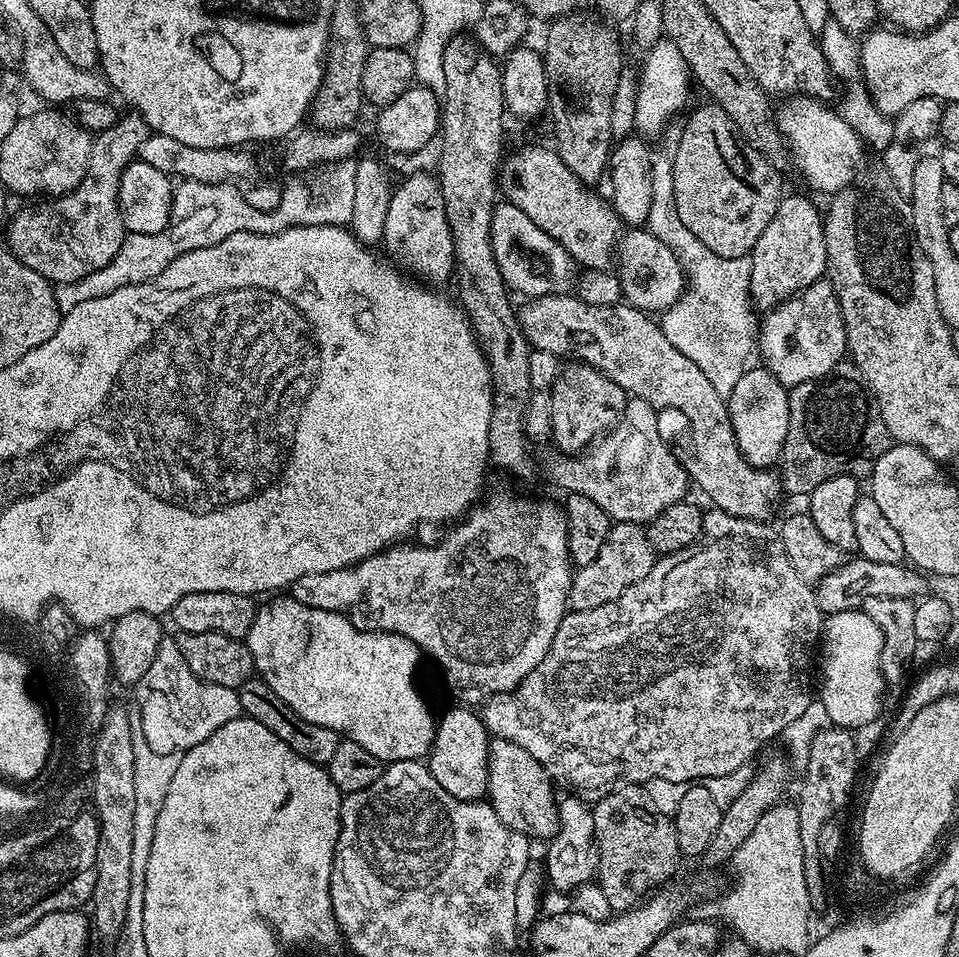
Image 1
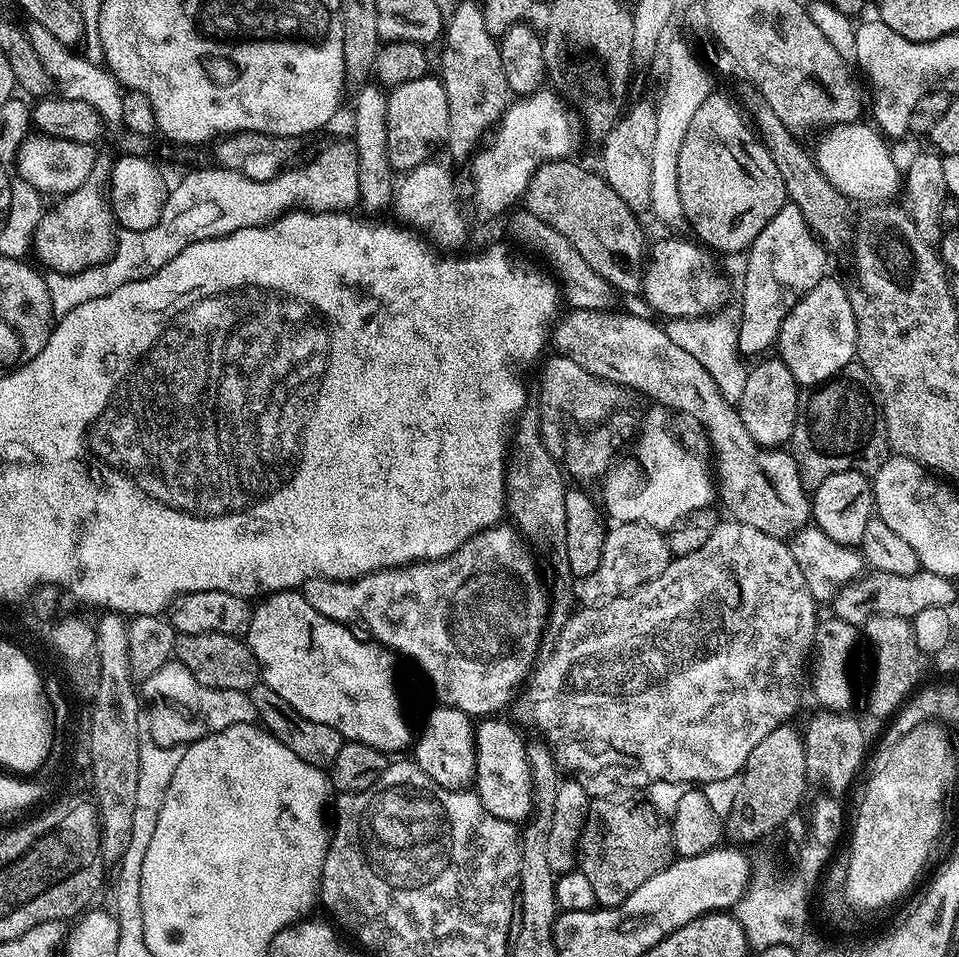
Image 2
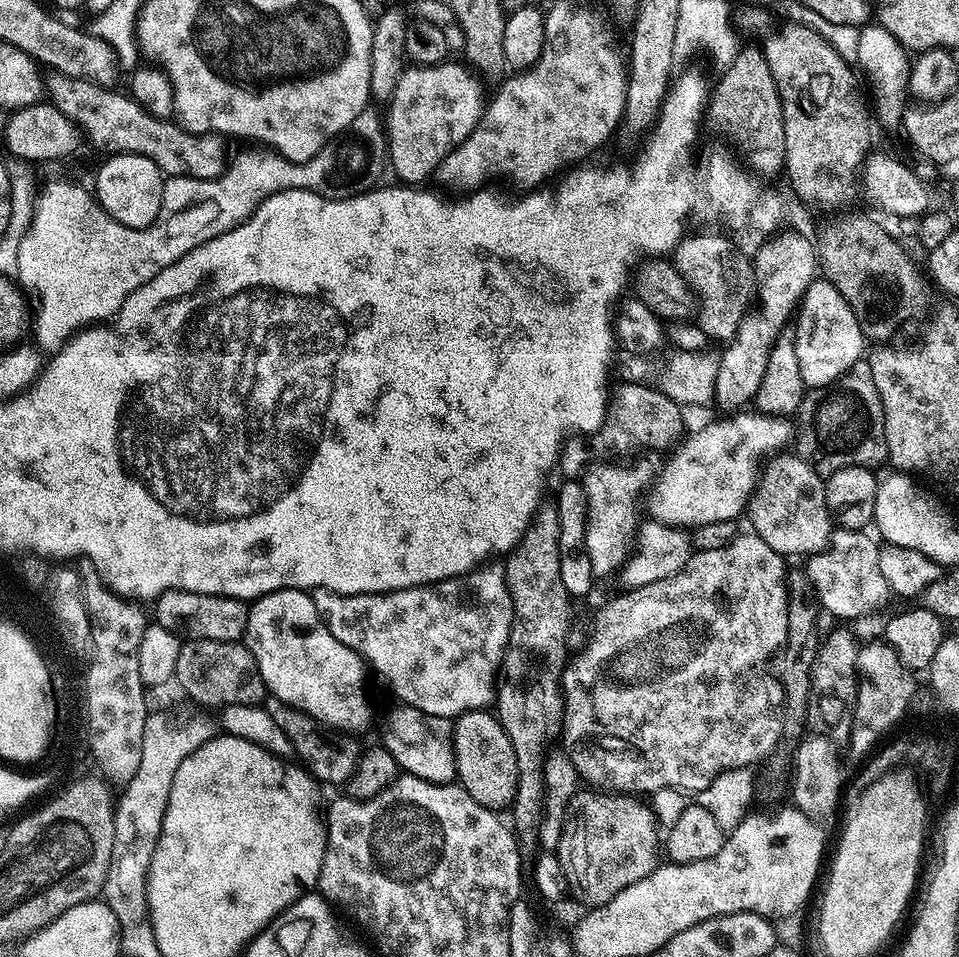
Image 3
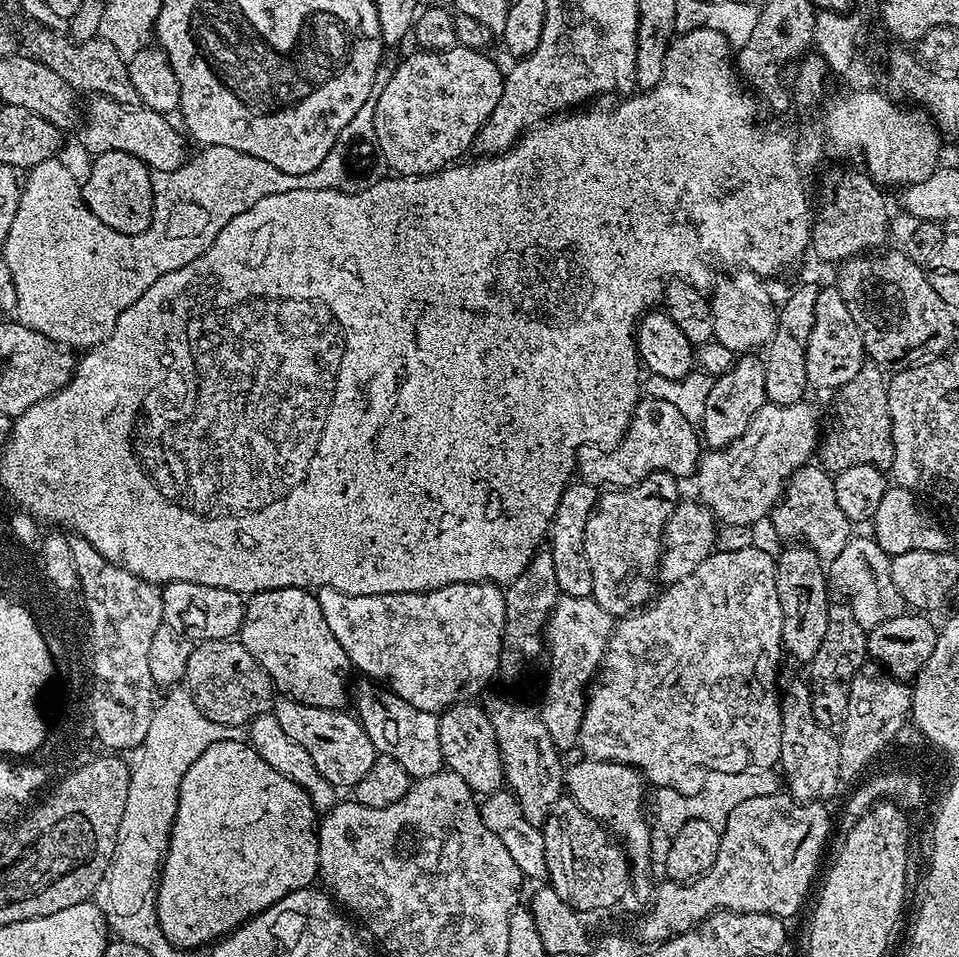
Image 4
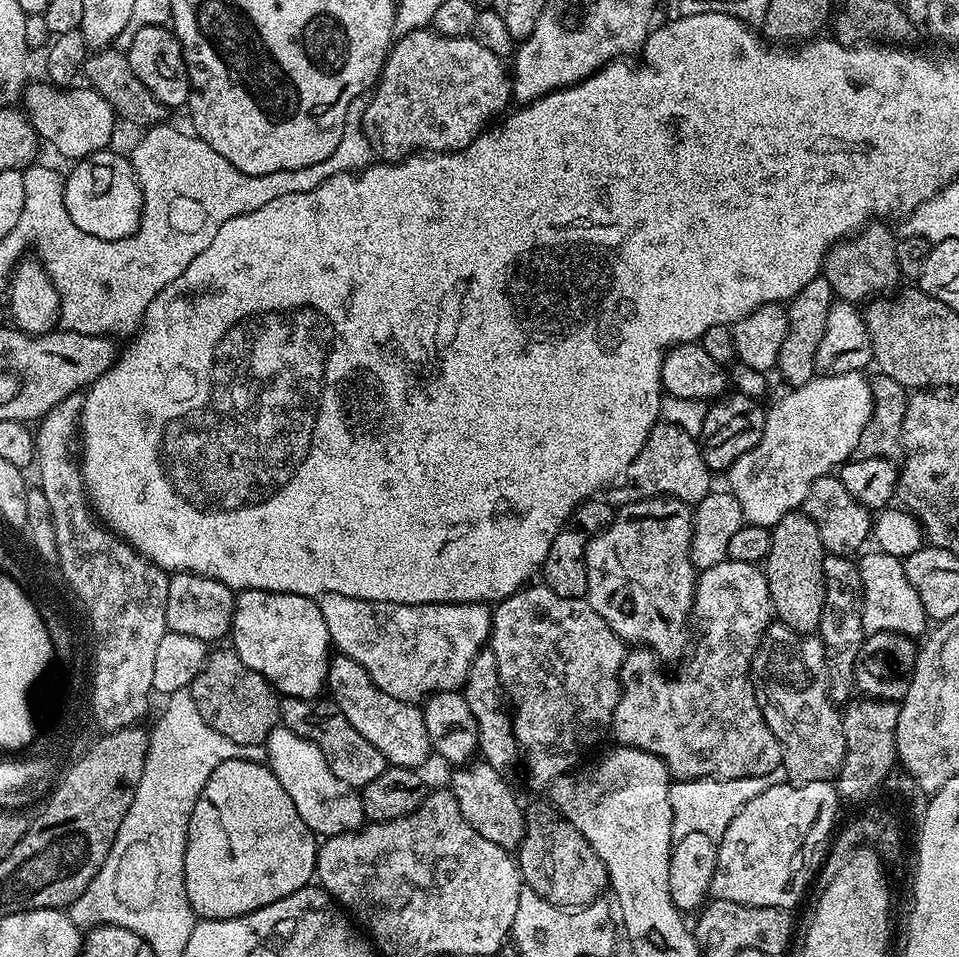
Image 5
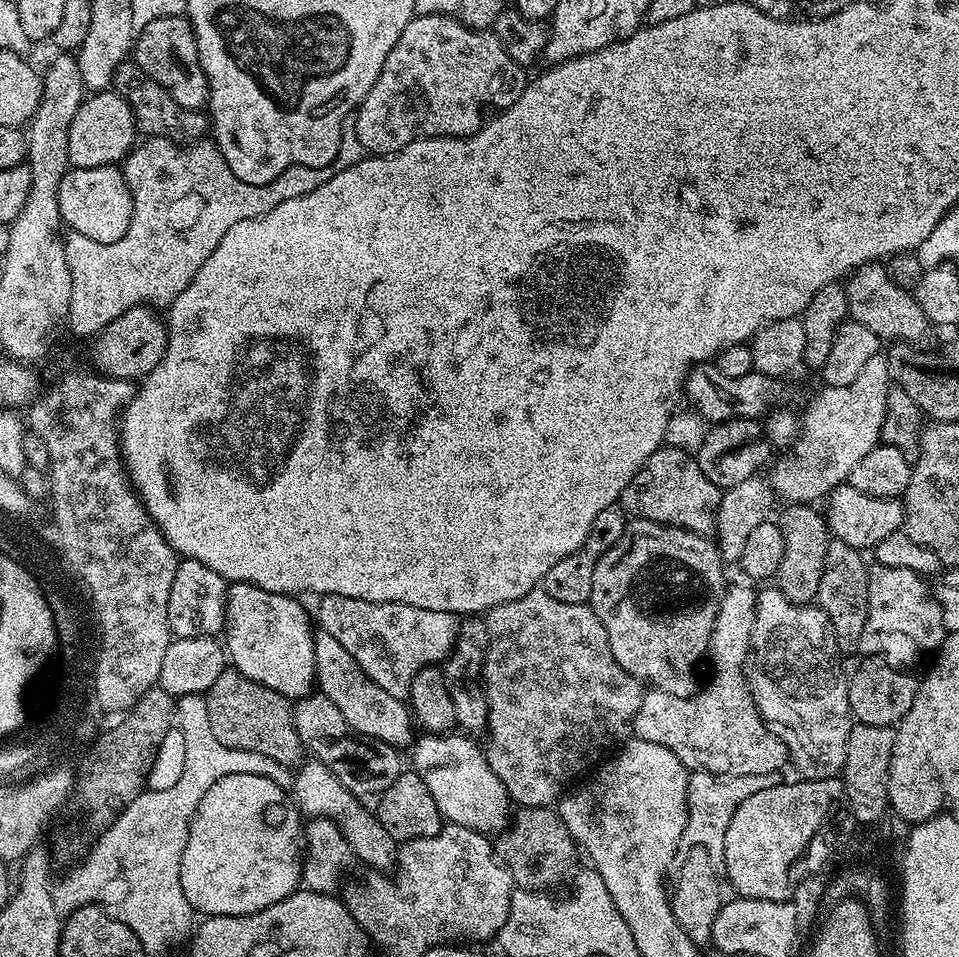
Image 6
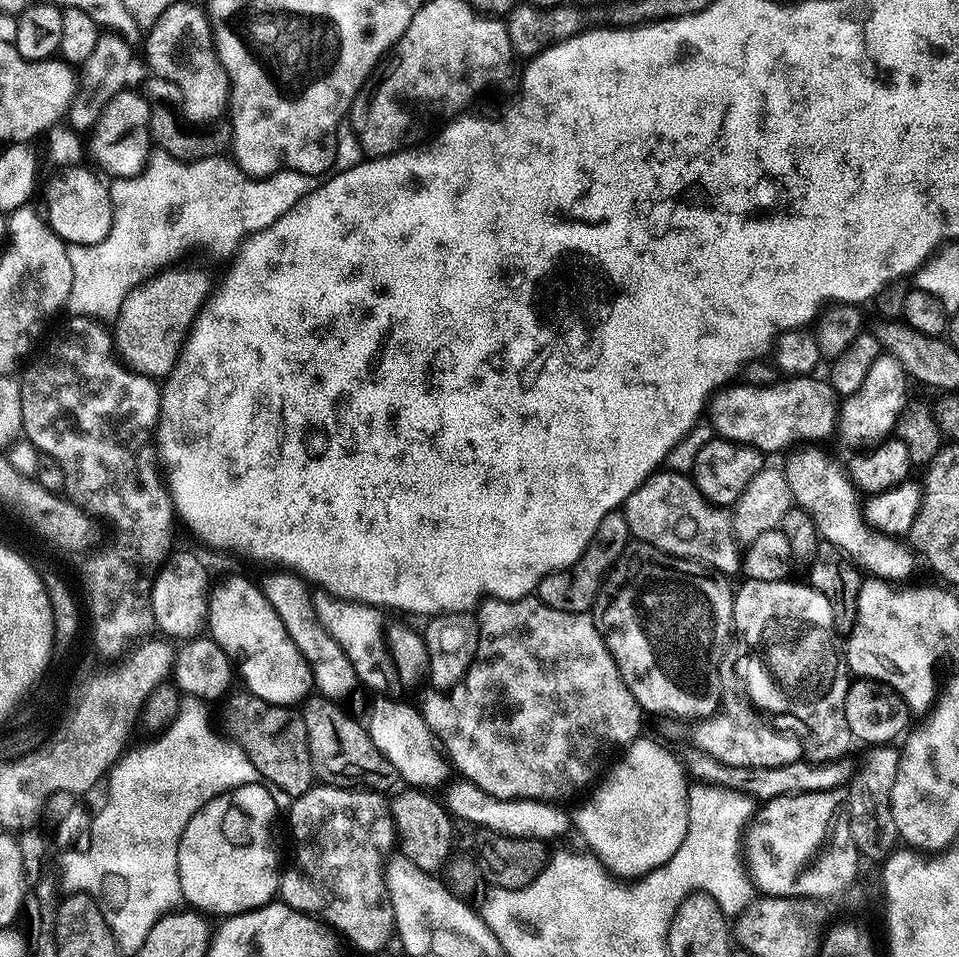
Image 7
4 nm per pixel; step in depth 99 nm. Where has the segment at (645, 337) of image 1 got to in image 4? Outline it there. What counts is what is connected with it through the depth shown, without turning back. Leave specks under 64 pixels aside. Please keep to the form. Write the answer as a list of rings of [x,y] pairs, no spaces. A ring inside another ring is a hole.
[[[809,462],[789,477],[776,506],[770,513],[772,528],[784,542],[799,542],[812,548],[821,562],[830,562],[842,554],[846,542],[854,535],[852,521],[842,514],[838,498],[834,498],[833,477],[815,463]]]

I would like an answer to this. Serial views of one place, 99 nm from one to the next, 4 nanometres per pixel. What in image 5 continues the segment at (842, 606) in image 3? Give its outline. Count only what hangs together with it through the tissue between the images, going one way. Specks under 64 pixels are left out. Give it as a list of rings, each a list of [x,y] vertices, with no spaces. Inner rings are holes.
[[[879,550],[871,551],[865,551],[858,560],[864,591],[862,626],[865,633],[897,632],[913,638],[923,637],[929,631],[930,621],[924,614],[922,598],[918,598],[914,586],[910,586],[910,580],[906,578],[903,559]]]

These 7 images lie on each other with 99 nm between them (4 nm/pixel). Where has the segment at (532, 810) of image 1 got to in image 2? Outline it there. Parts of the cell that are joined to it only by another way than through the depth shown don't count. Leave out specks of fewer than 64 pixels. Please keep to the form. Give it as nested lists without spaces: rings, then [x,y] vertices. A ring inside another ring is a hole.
[[[484,718],[475,725],[476,745],[476,774],[474,777],[474,791],[482,806],[494,814],[494,818],[520,822],[532,811],[532,783],[530,782],[530,766],[526,762],[525,737],[516,733],[516,728],[504,718]]]

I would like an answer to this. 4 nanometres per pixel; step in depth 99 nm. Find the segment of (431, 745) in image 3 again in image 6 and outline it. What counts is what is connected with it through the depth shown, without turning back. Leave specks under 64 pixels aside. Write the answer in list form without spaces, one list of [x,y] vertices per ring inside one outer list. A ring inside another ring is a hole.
[[[317,631],[312,641],[316,663],[315,687],[326,698],[330,698],[334,706],[338,706],[342,718],[346,718],[352,731],[357,736],[369,736],[392,744],[397,750],[407,749],[414,740],[414,717],[409,705],[404,700],[386,694],[386,690],[382,690],[382,686],[374,683],[364,673],[362,666],[358,666],[358,662],[354,662],[354,658],[350,658],[350,653],[330,634]]]

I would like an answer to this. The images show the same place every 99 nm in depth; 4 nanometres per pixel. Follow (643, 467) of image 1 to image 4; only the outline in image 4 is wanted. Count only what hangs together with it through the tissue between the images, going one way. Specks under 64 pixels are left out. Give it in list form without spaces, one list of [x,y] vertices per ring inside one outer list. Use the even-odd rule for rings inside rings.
[[[766,402],[758,410],[758,414],[754,414],[754,418],[750,422],[750,426],[741,434],[741,436],[733,440],[731,444],[727,444],[725,448],[717,448],[715,450],[708,450],[701,455],[699,464],[696,465],[694,473],[694,481],[696,480],[696,488],[700,491],[698,495],[699,503],[707,506],[711,510],[713,516],[716,517],[720,524],[746,524],[749,526],[756,526],[760,519],[767,517],[772,509],[776,506],[780,497],[784,494],[784,489],[787,485],[789,477],[793,472],[797,472],[803,468],[805,464],[813,459],[814,453],[818,448],[818,428],[816,432],[816,412],[808,405],[808,402],[801,402],[799,404],[773,404]]]

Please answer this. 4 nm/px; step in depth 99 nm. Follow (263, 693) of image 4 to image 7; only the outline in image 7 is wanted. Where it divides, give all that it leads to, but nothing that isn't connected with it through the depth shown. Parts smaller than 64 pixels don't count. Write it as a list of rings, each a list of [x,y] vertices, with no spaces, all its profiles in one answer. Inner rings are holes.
[[[240,690],[237,696],[231,696],[223,701],[223,731],[227,739],[247,754],[250,762],[254,762],[254,766],[260,771],[261,777],[273,789],[281,788],[288,798],[304,795],[311,790],[314,786],[314,773],[303,715],[295,707],[271,704],[247,690]]]

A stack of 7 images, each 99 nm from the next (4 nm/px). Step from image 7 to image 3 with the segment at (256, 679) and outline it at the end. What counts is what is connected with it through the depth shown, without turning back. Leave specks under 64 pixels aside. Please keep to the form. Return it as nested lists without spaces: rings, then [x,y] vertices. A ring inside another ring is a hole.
[[[280,588],[251,601],[243,643],[254,654],[271,695],[337,732],[361,734],[371,726],[372,704],[364,689],[366,662],[330,634],[307,591]]]

